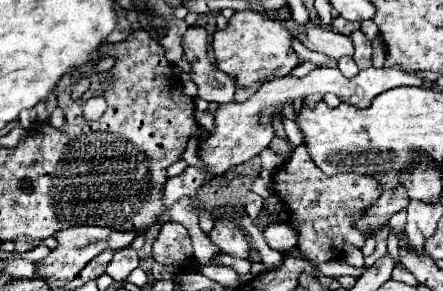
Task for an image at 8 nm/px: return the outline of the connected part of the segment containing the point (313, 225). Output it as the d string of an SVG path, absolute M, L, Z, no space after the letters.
M300 144L294 148L292 156L280 166L278 172L272 174L272 190L280 196L280 200L284 202L284 206L290 212L290 224L296 228L298 232L298 250L312 262L330 262L334 258L340 258L340 252L344 248L344 244L352 244L356 248L362 248L368 232L362 232L356 222L362 218L362 214L366 212L366 208L370 208L378 196L382 194L382 184L374 178L374 176L366 176L366 174L338 174L338 176L326 176L316 164L314 160L310 160L310 154L306 152L306 144Z

